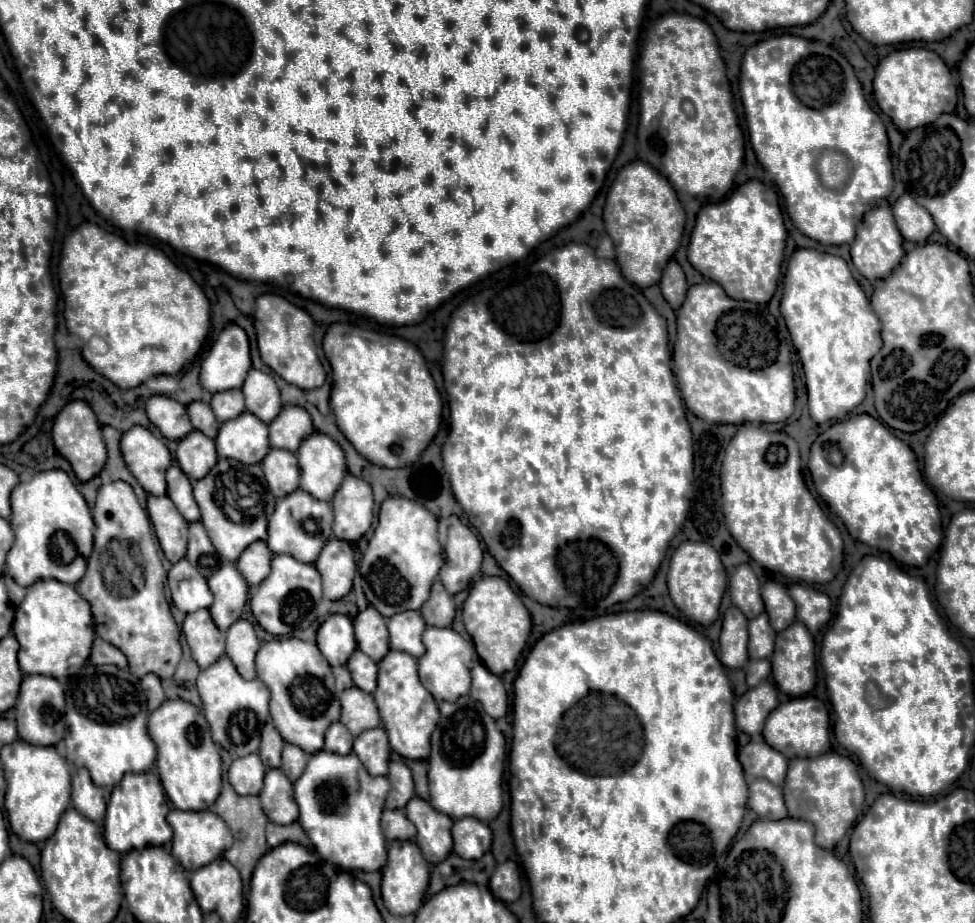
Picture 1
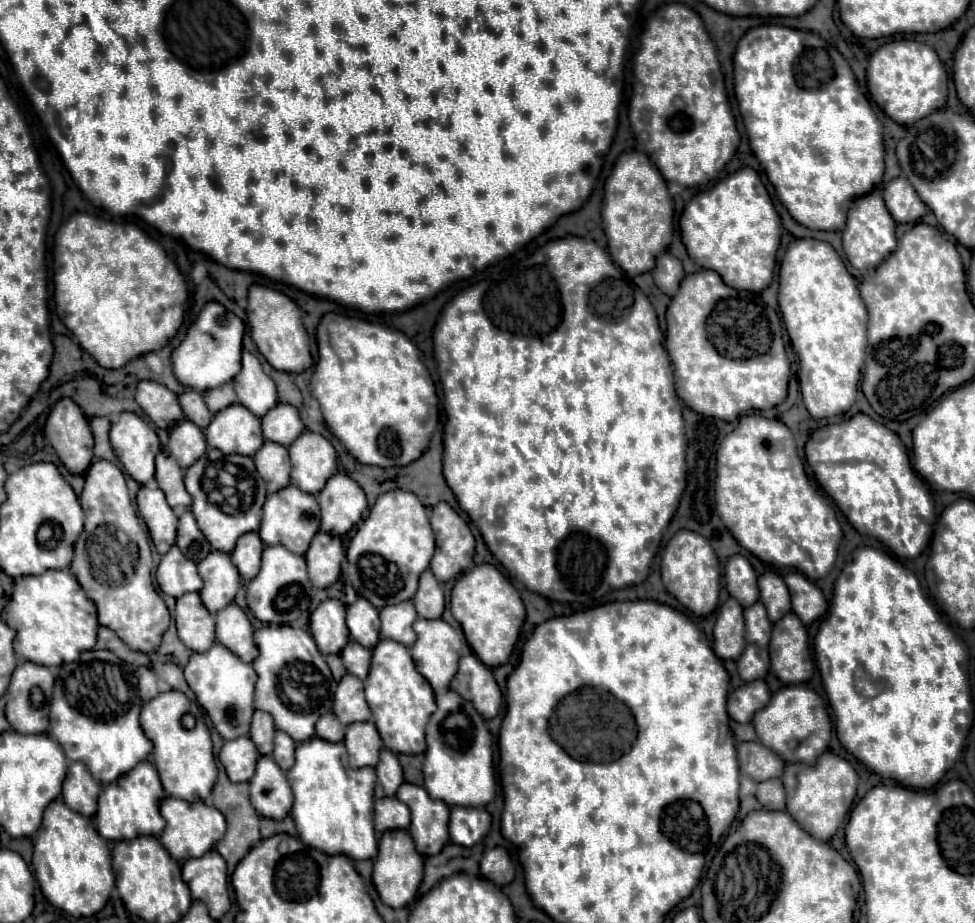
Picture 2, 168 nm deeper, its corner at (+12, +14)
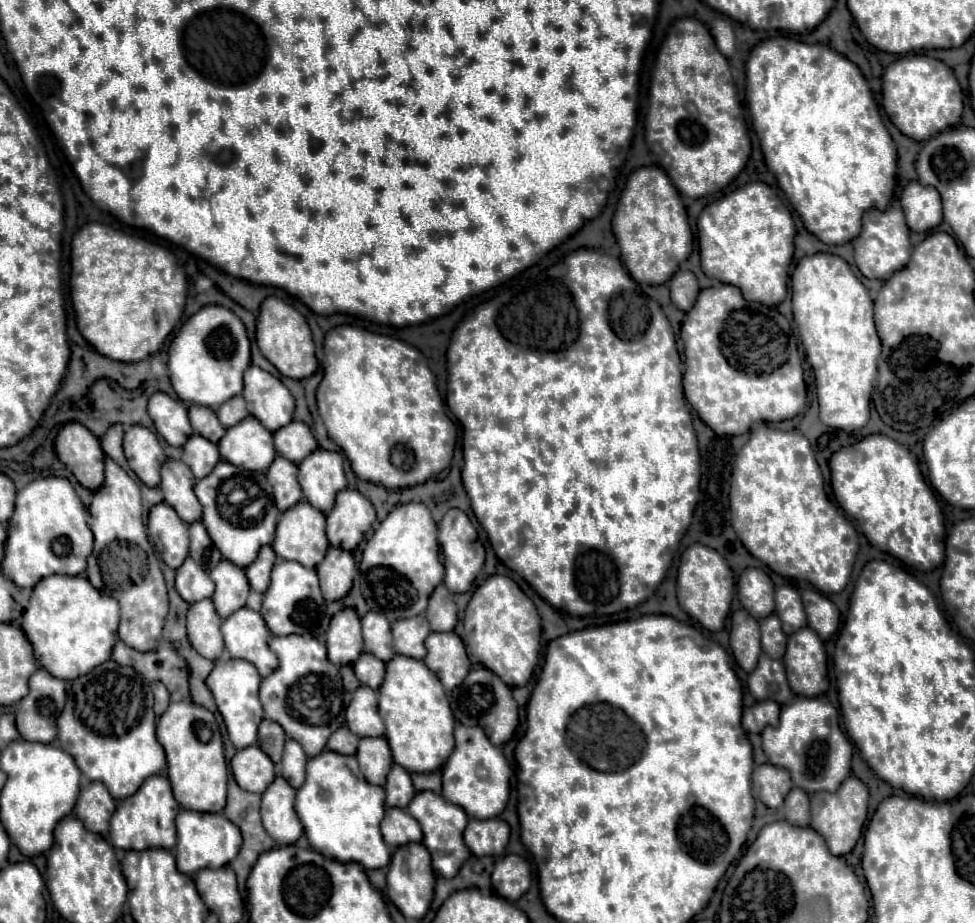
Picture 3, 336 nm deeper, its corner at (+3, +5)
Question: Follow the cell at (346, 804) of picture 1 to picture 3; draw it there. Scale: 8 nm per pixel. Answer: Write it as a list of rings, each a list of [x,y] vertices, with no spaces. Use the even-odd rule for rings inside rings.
[[[324,751],[322,755],[308,759],[306,783],[296,793],[296,813],[304,825],[308,843],[320,855],[336,859],[340,863],[358,863],[364,869],[380,869],[390,863],[390,849],[382,839],[380,821],[384,815],[384,789],[372,787],[360,775],[354,775],[348,767],[348,757],[334,751]]]

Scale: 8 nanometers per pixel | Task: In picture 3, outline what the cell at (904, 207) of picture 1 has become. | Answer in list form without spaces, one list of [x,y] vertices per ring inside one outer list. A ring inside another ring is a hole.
[[[910,181],[900,195],[900,203],[912,231],[930,231],[942,223],[940,193],[930,185]]]

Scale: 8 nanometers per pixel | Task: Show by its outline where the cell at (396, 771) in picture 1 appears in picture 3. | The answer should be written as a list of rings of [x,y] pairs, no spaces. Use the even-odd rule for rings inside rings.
[[[398,765],[392,767],[384,791],[386,791],[386,807],[400,807],[400,809],[406,809],[416,793],[412,787],[410,773]]]

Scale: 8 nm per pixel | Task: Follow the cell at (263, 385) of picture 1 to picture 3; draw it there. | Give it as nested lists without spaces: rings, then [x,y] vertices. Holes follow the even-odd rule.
[[[250,365],[246,369],[246,387],[244,399],[248,403],[248,411],[270,431],[278,431],[292,421],[294,413],[294,397],[284,387],[284,383],[262,371],[260,367]]]

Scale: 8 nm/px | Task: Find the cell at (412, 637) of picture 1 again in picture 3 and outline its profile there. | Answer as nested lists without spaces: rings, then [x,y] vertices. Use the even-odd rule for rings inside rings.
[[[416,615],[410,619],[400,619],[392,623],[394,651],[398,655],[406,655],[412,659],[424,659],[426,647],[424,639],[430,635],[430,625],[426,615]]]

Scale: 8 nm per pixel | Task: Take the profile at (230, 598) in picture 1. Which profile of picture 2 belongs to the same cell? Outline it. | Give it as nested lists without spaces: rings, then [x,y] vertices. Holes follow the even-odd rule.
[[[211,552],[209,558],[199,562],[199,574],[205,582],[199,594],[205,608],[211,614],[219,612],[235,598],[241,584],[241,576],[237,574],[237,568],[231,564],[229,554]]]

